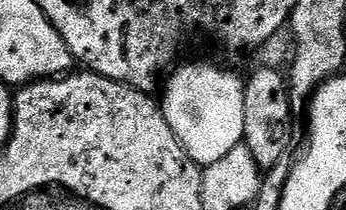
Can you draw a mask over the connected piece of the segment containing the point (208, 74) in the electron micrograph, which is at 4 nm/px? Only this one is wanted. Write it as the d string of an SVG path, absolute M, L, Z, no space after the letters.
M182 65L173 68L163 82L162 108L190 159L207 167L230 155L244 140L245 82L239 81L230 70L219 69L216 65Z

